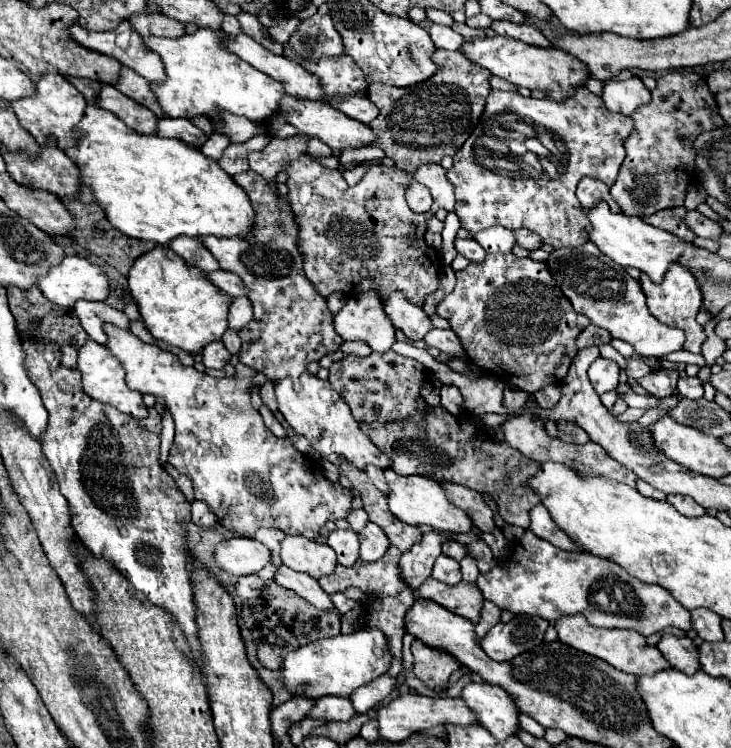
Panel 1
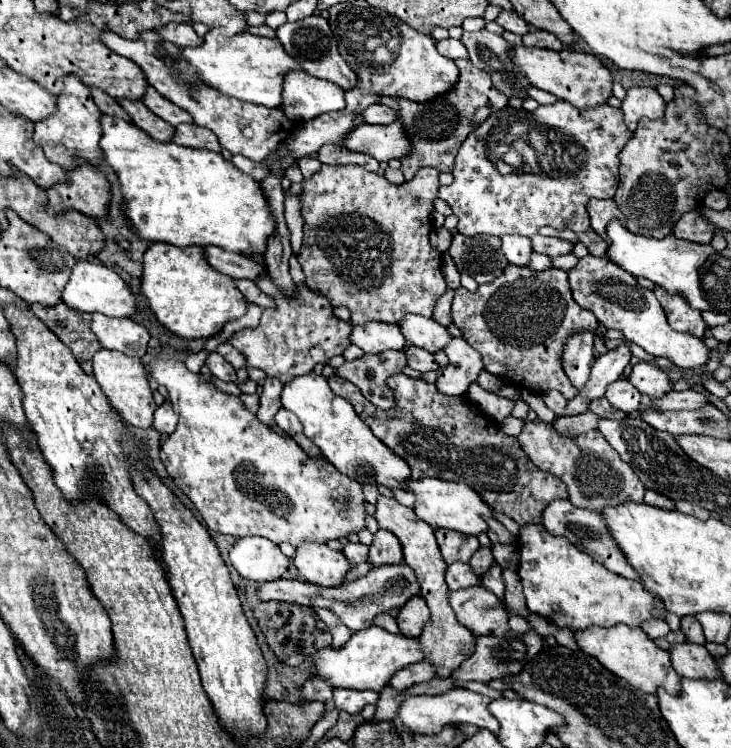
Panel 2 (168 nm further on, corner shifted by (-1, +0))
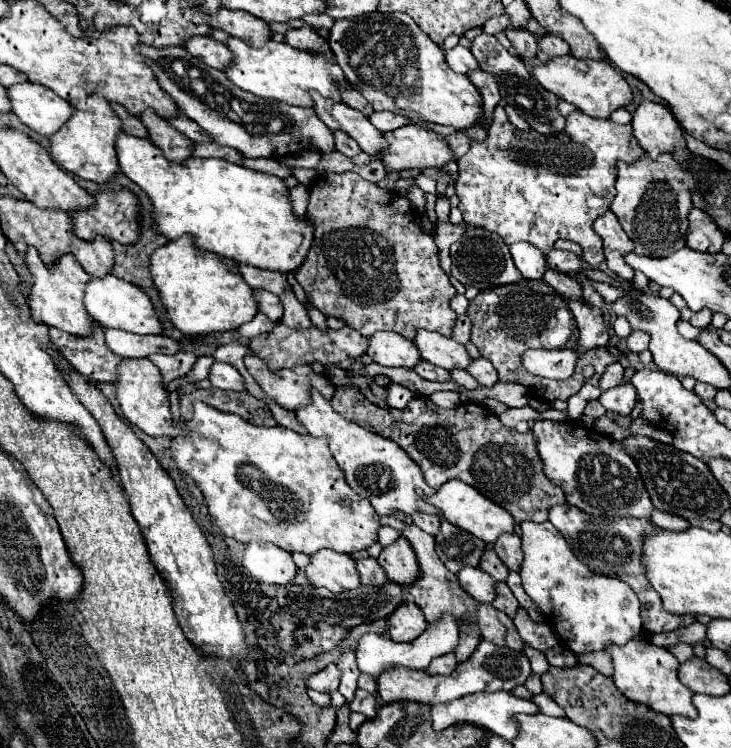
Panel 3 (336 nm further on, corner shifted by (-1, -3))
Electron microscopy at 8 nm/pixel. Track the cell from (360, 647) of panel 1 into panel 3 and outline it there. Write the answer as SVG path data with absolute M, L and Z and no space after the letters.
M443 616L441 620L437 620L437 624L433 626L427 626L427 630L415 638L413 642L407 642L407 644L397 644L393 642L389 636L385 634L375 634L375 632L369 632L369 634L363 634L363 638L359 640L359 646L357 646L357 666L359 666L359 672L363 674L369 674L373 676L375 680L391 670L391 668L411 668L411 670L423 670L427 668L427 664L437 658L437 656L443 656L443 654L449 654L453 652L453 648L457 646L457 636L459 636L459 630L457 630L457 624L453 620L453 616Z

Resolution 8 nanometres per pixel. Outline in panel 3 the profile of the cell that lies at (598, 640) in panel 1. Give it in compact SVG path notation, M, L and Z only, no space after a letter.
M631 638L623 646L617 646L617 644L607 646L605 652L613 660L613 670L615 670L611 676L613 682L629 700L643 702L649 708L653 708L655 712L661 712L667 716L671 716L671 714L679 714L679 716L687 716L687 718L697 716L697 710L691 702L693 692L687 686L683 686L677 678L679 662L665 648L659 648L645 638Z

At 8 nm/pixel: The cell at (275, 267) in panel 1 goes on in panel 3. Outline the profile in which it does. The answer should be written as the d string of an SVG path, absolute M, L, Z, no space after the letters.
M281 322L275 324L275 330L257 336L257 338L249 338L247 346L251 348L251 352L255 356L259 356L269 368L273 368L273 372L283 370L283 368L293 368L299 364L321 364L323 368L343 368L343 370L351 370L351 366L359 360L359 356L367 350L367 338L361 336L359 332L355 332L353 328L345 326L341 330L319 330L317 326L311 326L307 330L293 330L283 326Z

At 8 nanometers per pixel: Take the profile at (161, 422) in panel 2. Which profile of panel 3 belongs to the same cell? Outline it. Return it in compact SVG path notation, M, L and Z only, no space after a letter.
M207 388L207 390L195 390L181 398L179 416L183 420L191 420L193 412L193 400L201 400L213 408L219 408L223 412L231 412L241 416L243 420L257 424L257 426L277 426L271 412L267 410L267 404L263 400L257 400L249 392L223 392L219 388Z

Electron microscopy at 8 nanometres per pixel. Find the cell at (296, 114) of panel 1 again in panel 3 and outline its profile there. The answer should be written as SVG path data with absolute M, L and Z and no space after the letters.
M415 124L385 132L383 136L387 140L387 152L383 152L381 162L391 172L443 166L453 158L443 136Z

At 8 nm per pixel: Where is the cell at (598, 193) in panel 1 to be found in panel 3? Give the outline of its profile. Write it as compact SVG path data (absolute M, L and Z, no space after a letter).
M607 210L603 216L599 216L593 224L593 230L603 240L603 250L609 270L613 270L623 280L633 280L633 268L627 266L623 260L623 254L631 252L633 244L629 236L623 232L623 226L615 220L613 212Z

